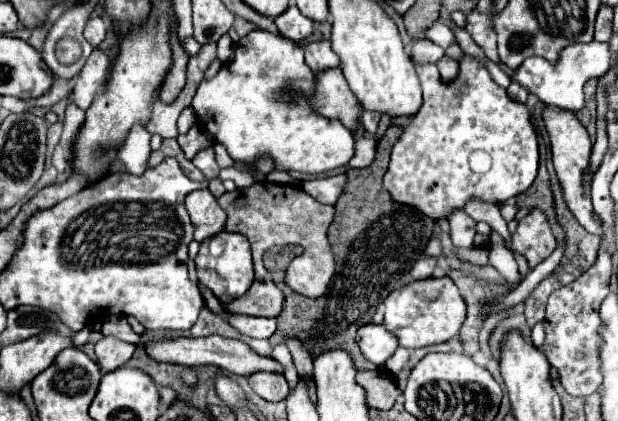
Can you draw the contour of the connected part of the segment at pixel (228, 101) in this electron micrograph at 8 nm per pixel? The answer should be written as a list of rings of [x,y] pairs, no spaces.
[[[257,28],[237,42],[235,58],[229,64],[223,64],[211,80],[203,80],[199,84],[191,106],[197,114],[197,122],[211,134],[215,142],[227,148],[233,160],[255,164],[259,156],[271,156],[273,170],[321,174],[337,166],[345,166],[353,158],[355,136],[339,120],[329,120],[317,114],[311,106],[313,94],[315,74],[305,64],[305,46]]]

